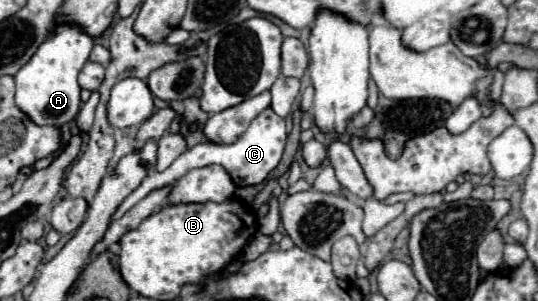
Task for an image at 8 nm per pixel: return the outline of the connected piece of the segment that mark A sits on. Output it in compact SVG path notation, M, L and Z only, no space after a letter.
M60 25L54 35L38 47L32 59L18 71L16 79L16 105L22 113L30 117L36 125L62 127L76 119L80 111L80 85L78 73L88 61L88 55L94 47L94 39L82 33L78 27Z

